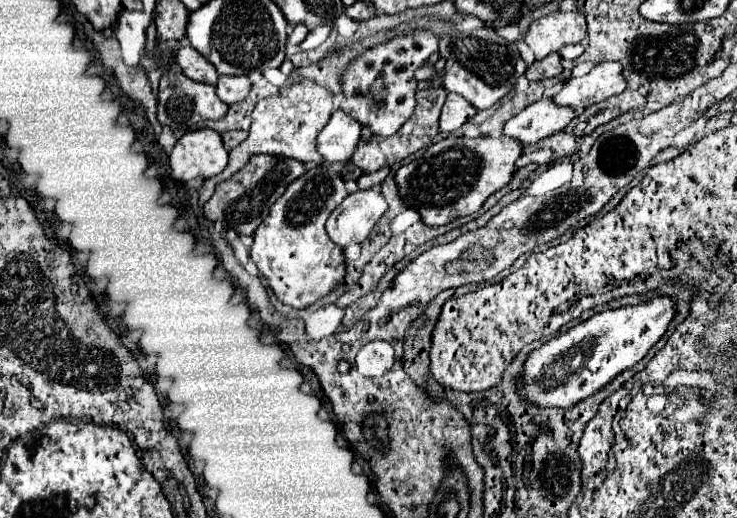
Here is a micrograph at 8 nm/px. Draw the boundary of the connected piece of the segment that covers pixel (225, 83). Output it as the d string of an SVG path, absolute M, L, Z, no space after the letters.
M220 77L218 79L218 83L216 83L216 93L218 93L218 97L224 101L224 103L228 103L228 105L232 105L232 103L238 103L238 101L242 101L248 93L250 93L250 79L248 77Z

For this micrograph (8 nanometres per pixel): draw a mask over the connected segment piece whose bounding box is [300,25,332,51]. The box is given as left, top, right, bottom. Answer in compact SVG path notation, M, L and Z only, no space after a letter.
M322 25L322 27L316 27L314 31L308 33L308 37L300 43L300 47L306 51L306 49L316 49L320 47L332 33L332 25Z

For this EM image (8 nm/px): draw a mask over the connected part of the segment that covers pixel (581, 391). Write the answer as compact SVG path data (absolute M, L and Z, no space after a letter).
M652 297L638 305L596 313L588 321L574 325L558 339L550 339L530 353L524 365L522 395L538 407L570 409L578 401L602 389L618 373L636 365L648 349L660 341L674 315L674 297Z

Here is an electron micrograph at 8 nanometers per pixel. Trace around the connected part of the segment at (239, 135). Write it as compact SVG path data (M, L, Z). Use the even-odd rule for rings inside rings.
M228 131L228 133L222 133L222 141L228 149L232 149L232 147L240 145L246 139L246 135L248 135L246 131Z

